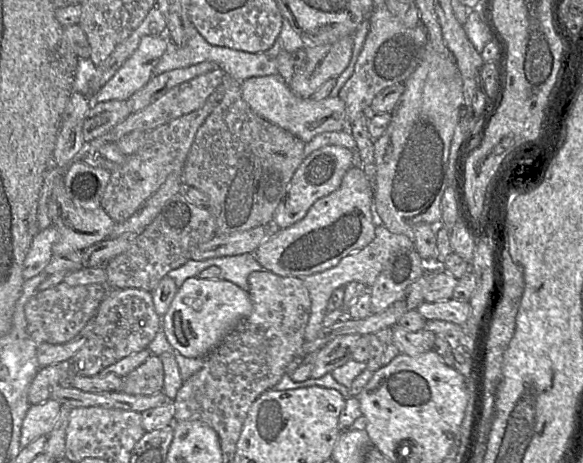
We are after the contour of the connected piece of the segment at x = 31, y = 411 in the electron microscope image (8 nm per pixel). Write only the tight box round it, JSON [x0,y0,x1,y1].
[20,398,61,447]

